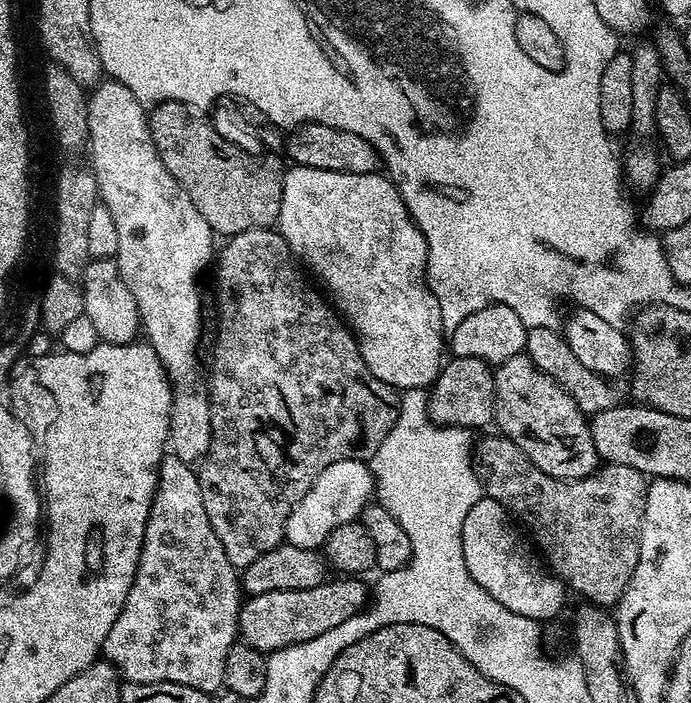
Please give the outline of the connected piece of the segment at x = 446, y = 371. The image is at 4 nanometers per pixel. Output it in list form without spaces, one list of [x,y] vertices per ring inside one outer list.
[[[451,357],[441,367],[439,375],[427,395],[428,416],[440,427],[457,427],[477,430],[495,417],[493,398],[493,369],[478,358]]]

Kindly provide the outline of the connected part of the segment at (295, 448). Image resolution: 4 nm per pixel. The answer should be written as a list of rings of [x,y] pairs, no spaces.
[[[275,227],[242,230],[236,236],[227,237],[223,243],[224,249],[221,252],[219,249],[214,260],[216,300],[220,303],[220,333],[216,336],[216,349],[212,352],[212,373],[208,376],[208,384],[206,383],[212,437],[208,453],[199,461],[198,475],[202,490],[202,506],[206,506],[206,518],[210,518],[210,526],[214,526],[214,534],[218,534],[218,542],[222,542],[222,550],[226,552],[226,558],[232,567],[243,570],[250,566],[250,562],[262,558],[262,554],[285,543],[284,526],[289,514],[292,513],[292,508],[312,489],[318,474],[322,474],[326,466],[334,466],[334,462],[343,460],[367,461],[376,453],[378,446],[382,446],[386,434],[390,434],[398,418],[400,401],[397,389],[370,374],[366,362],[362,362],[360,348],[347,323],[315,287],[312,289],[304,281],[305,273],[298,267],[297,261],[288,251],[288,244],[280,237]]]

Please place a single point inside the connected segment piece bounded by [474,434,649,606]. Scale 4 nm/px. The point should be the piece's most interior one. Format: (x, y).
(589, 529)

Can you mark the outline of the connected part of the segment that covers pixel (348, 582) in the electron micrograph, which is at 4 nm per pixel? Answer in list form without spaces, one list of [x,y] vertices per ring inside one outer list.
[[[360,578],[325,579],[323,584],[310,590],[286,590],[248,596],[240,605],[238,636],[255,652],[271,654],[298,642],[310,642],[318,634],[326,634],[333,626],[338,626],[346,618],[365,611],[370,600],[370,588]]]

